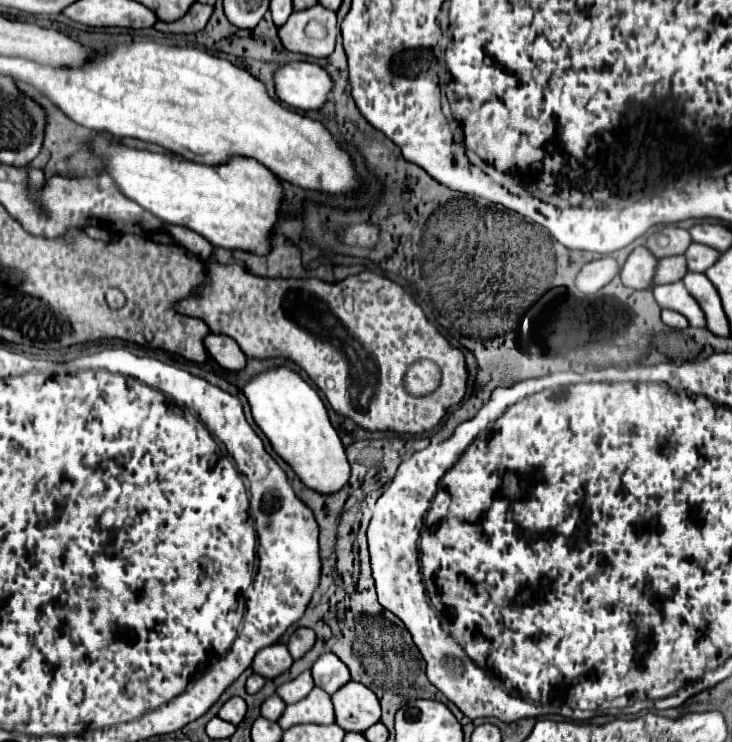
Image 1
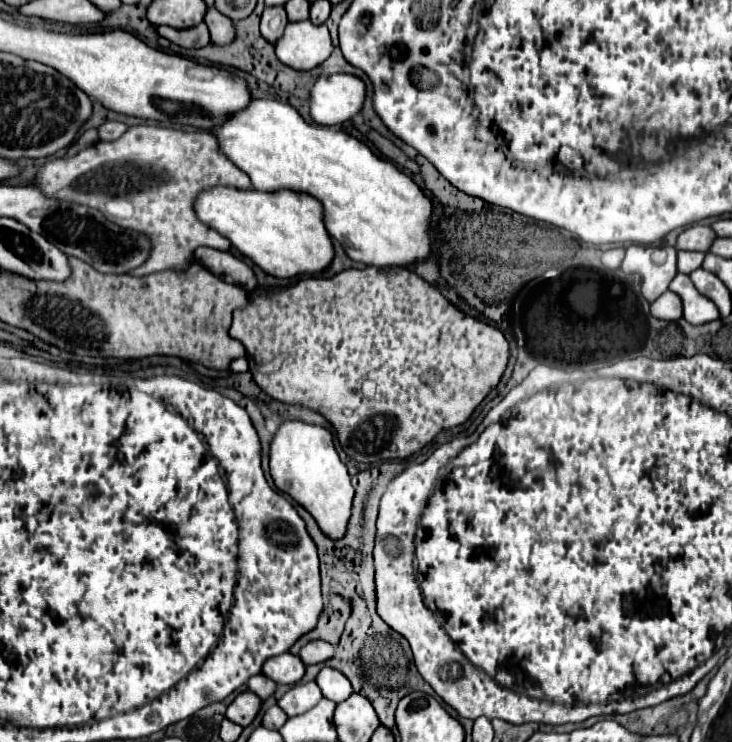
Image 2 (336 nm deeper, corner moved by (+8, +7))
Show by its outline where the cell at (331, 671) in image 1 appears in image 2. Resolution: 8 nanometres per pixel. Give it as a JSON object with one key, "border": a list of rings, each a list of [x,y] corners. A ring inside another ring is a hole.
{"border":[[[322,667],[320,673],[316,675],[316,683],[318,683],[322,695],[334,703],[340,703],[342,699],[348,699],[352,695],[350,681],[338,669]]]}

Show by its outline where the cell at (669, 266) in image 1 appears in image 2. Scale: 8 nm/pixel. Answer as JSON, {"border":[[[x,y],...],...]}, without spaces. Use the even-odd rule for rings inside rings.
{"border":[[[678,251],[678,271],[680,273],[690,273],[702,265],[704,253],[690,253],[690,251]]]}

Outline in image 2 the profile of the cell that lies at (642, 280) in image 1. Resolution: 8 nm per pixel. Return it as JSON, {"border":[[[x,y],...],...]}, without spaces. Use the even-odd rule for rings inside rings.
{"border":[[[630,245],[620,265],[624,273],[642,277],[642,295],[648,301],[658,299],[676,277],[676,249],[654,245]]]}

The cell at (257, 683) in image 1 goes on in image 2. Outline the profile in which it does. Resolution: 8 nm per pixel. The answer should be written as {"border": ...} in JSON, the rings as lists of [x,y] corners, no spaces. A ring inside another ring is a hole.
{"border":[[[262,673],[250,677],[246,685],[248,685],[248,689],[250,689],[252,693],[256,693],[260,699],[268,699],[268,697],[274,693],[274,689],[276,689],[276,683],[274,683],[272,679],[268,679],[266,675],[262,675]]]}

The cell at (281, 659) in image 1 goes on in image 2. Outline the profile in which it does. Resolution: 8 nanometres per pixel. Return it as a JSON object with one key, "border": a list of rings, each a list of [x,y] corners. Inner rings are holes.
{"border":[[[282,653],[276,657],[270,657],[264,663],[262,673],[266,677],[270,677],[274,683],[286,683],[286,685],[294,685],[296,681],[302,679],[304,675],[304,663],[300,657],[292,655],[292,653]]]}

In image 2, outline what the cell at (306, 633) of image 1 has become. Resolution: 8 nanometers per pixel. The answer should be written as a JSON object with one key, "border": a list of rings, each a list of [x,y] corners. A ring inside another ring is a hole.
{"border":[[[314,639],[314,641],[308,641],[302,649],[300,649],[300,659],[306,663],[306,665],[312,665],[312,663],[322,663],[326,659],[330,659],[330,655],[334,653],[334,647],[322,639]]]}

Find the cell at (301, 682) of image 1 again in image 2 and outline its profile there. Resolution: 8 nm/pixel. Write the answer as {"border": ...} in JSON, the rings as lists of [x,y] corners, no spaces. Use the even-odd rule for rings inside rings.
{"border":[[[314,681],[304,683],[304,685],[294,685],[280,701],[278,705],[286,711],[288,717],[300,715],[304,711],[308,711],[310,707],[314,707],[314,703],[318,703],[318,699],[322,697],[320,689],[316,687]]]}

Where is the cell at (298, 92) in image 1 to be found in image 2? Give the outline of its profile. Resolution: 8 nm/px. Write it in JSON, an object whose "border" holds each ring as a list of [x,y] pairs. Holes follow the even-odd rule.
{"border":[[[320,75],[310,89],[310,117],[318,125],[340,125],[360,111],[364,95],[366,87],[356,75]]]}

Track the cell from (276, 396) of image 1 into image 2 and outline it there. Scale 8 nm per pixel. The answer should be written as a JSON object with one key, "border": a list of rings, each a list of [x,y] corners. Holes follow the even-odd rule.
{"border":[[[300,419],[280,423],[270,441],[270,475],[274,485],[300,503],[328,537],[340,539],[344,535],[352,509],[354,487],[346,465],[334,449],[332,433],[326,427],[304,423]]]}

